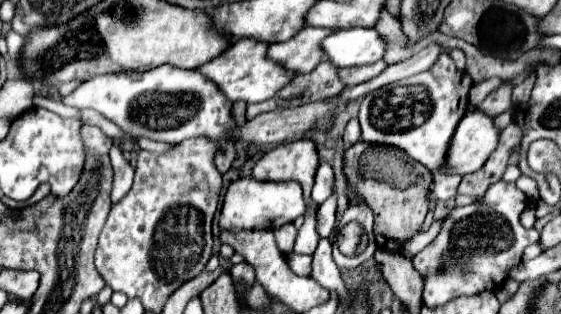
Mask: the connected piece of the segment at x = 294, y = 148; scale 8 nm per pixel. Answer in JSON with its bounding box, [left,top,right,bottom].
[252,140,320,208]

